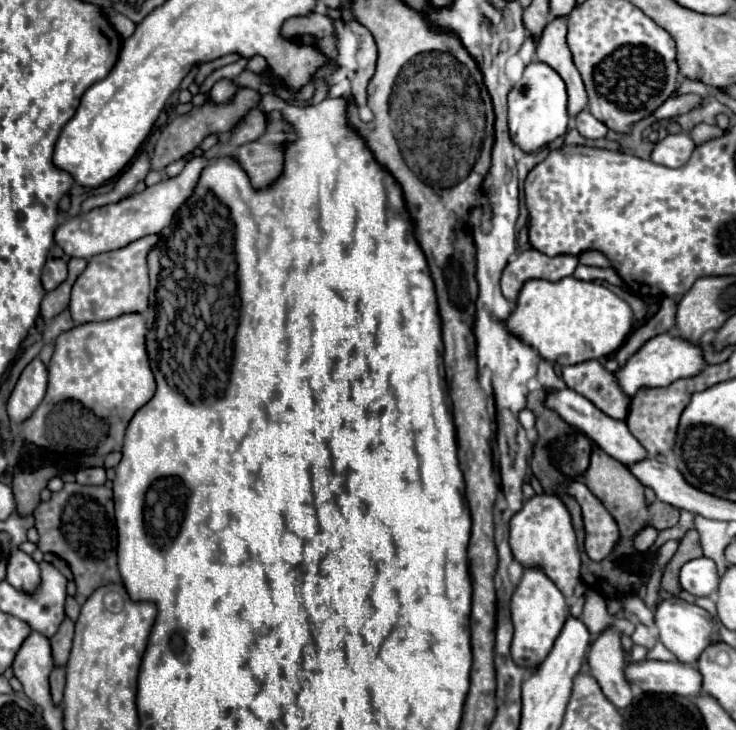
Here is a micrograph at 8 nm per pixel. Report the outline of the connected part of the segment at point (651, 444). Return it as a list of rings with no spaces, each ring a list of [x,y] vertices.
[[[688,377],[688,379],[678,379],[668,387],[638,391],[638,395],[634,395],[634,399],[630,401],[630,407],[628,407],[626,425],[650,457],[666,455],[670,451],[670,447],[674,447],[674,431],[678,427],[680,413],[684,411],[684,407],[690,401],[694,391],[696,391],[696,377]]]

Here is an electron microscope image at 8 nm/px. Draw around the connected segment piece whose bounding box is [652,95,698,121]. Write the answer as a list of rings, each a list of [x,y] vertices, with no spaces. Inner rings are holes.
[[[694,95],[670,97],[670,99],[666,99],[666,103],[662,103],[662,107],[658,107],[652,115],[654,115],[658,121],[674,119],[674,117],[678,117],[680,113],[690,111],[690,107],[694,107],[694,103],[698,103],[698,99],[694,99]]]

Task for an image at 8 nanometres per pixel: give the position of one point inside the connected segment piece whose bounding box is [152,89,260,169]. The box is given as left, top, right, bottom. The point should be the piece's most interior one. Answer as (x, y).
(179, 138)

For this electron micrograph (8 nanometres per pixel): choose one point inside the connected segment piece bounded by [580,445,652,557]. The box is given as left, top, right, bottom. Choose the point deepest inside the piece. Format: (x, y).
(608, 479)

